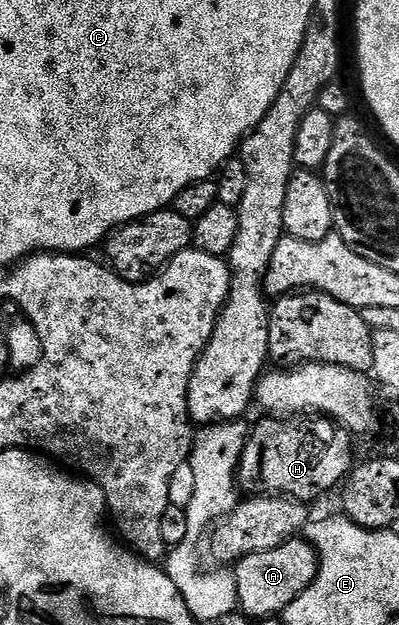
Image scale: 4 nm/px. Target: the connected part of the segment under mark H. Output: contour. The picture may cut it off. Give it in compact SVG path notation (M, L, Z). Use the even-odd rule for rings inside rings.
M274 415L262 418L250 430L247 446L239 460L237 485L247 495L278 495L292 497L295 501L312 503L318 497L323 497L331 488L338 486L353 468L356 460L351 450L352 434L348 433L342 425L322 415L296 415L280 419Z

